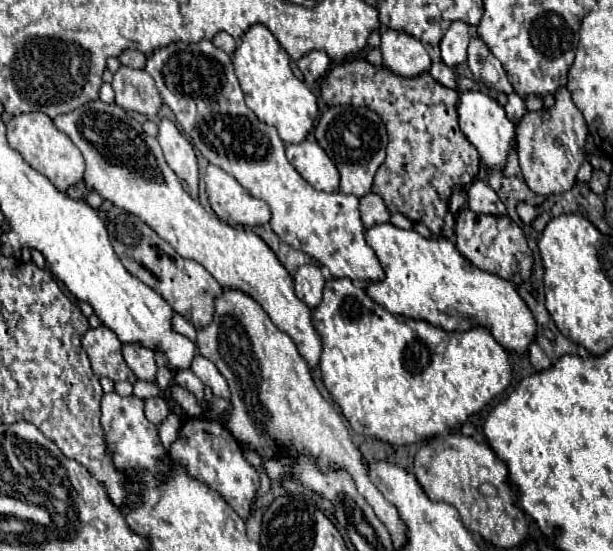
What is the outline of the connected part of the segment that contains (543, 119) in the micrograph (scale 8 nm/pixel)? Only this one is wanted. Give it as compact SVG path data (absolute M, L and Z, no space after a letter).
M560 88L556 92L556 104L548 112L528 112L518 124L518 158L522 176L530 190L536 194L568 192L576 184L576 172L580 164L586 160L586 136L588 126L584 122L584 116L574 106L566 88Z

